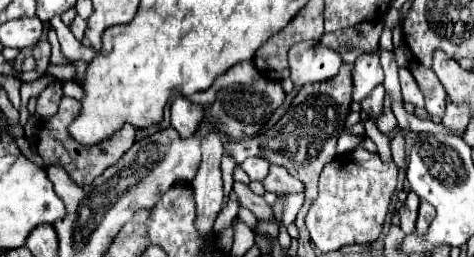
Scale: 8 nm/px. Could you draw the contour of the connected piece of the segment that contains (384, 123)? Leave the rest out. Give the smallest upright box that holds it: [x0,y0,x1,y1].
[374,97,398,133]

